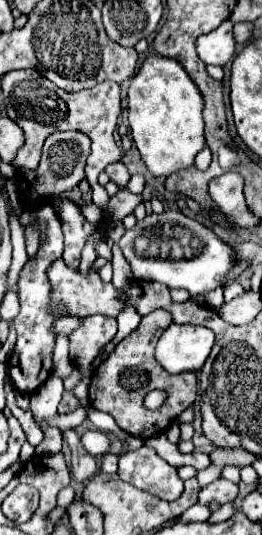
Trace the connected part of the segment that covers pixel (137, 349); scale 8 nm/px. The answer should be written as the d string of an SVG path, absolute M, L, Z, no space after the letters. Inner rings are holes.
M157 309L141 317L139 327L129 337L125 337L115 347L115 351L95 369L93 383L89 387L91 407L103 413L109 413L123 431L139 439L147 439L147 437L153 437L155 433L165 431L169 423L173 423L175 417L179 417L189 405L193 405L197 397L197 377L193 371L171 375L155 361L155 355L153 355L155 343L171 323L173 319L165 309ZM151 389L165 389L169 393L167 405L159 411L143 409L143 397Z

